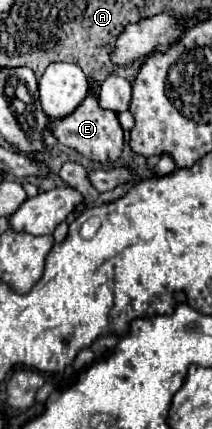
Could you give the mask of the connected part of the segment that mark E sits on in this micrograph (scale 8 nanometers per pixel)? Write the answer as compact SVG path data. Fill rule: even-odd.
M88 95L84 99L84 103L80 103L80 107L76 107L76 111L72 111L72 115L66 115L64 119L52 119L52 117L48 117L48 131L62 145L72 147L78 153L82 153L84 157L88 157L90 161L98 161L102 165L114 163L122 155L124 137L122 137L122 127L118 123L118 117L112 111L100 109L96 95Z

